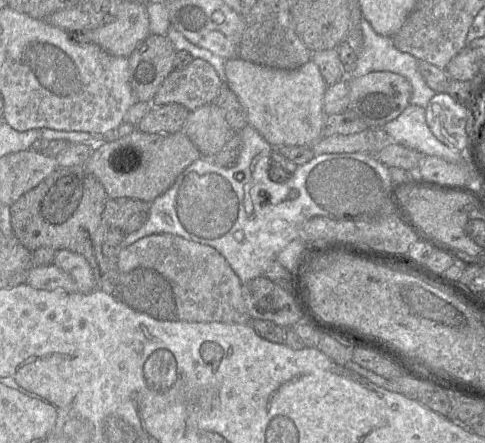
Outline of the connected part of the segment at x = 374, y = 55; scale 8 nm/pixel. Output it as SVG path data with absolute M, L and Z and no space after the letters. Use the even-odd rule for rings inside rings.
M363 17L361 19L361 30L363 44L358 52L356 67L347 75L347 78L357 78L370 72L392 72L405 77L411 84L412 94L410 104L426 108L436 92L433 91L419 71L419 60L414 56L402 52L394 45L393 37L386 37L377 34L371 24Z

